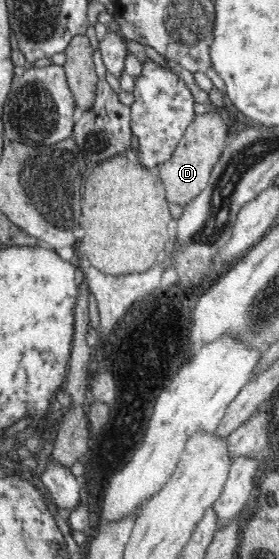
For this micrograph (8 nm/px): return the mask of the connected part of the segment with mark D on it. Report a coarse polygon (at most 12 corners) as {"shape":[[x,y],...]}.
{"shape":[[223,112],[193,117],[155,168],[169,203],[208,187],[228,137]]}

